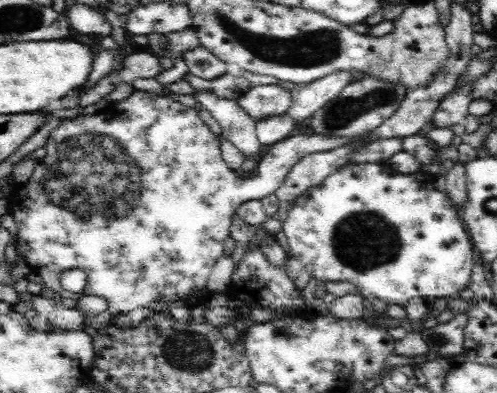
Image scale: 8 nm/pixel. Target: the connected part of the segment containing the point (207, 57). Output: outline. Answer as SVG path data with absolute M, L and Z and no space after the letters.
M204 46L182 53L181 58L186 63L190 74L204 80L212 80L226 73L226 63L216 58Z

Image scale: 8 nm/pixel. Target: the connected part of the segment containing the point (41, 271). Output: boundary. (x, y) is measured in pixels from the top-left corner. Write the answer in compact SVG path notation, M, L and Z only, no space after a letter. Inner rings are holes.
M138 86L135 87L135 90L129 95L126 96L123 100L117 101L115 103L107 104L105 107L103 107L100 111L92 114L84 114L77 115L74 118L63 118L60 119L57 126L48 134L48 138L46 138L46 142L43 145L44 150L46 150L46 154L44 154L44 157L40 160L34 160L33 163L33 171L31 172L30 178L25 183L14 183L13 187L11 188L11 191L9 192L8 196L5 197L6 204L8 204L9 208L9 215L12 216L14 219L14 222L16 223L16 228L18 228L18 234L17 234L17 242L20 245L22 251L26 255L25 257L25 263L31 267L32 272L37 280L39 280L40 283L42 283L46 288L49 288L50 290L54 291L55 293L58 293L63 298L70 298L74 301L78 301L83 296L88 295L94 295L94 296L101 296L102 298L105 298L109 305L109 311L113 316L118 316L119 314L130 312L130 310L136 310L136 308L150 308L151 311L154 312L160 312L160 313L167 313L170 308L172 308L173 305L176 306L184 306L188 307L189 309L196 305L206 305L206 302L210 301L210 295L207 293L207 282L208 278L210 277L210 274L212 273L213 266L216 264L216 262L224 256L223 248L224 248L224 242L226 241L226 238L229 236L229 228L231 225L231 216L232 213L235 212L236 208L240 206L241 204L244 204L245 202L248 202L249 200L260 200L263 198L266 198L266 196L270 196L272 194L275 194L276 190L282 186L282 183L284 182L285 178L288 176L288 172L292 170L292 167L301 159L304 158L304 156L308 154L312 154L314 152L326 152L327 150L332 150L333 148L336 148L337 146L351 143L352 141L355 141L356 139L361 139L364 136L360 136L359 138L330 138L329 136L320 136L319 134L305 134L305 135L295 135L286 137L285 139L282 139L281 141L278 141L274 144L272 144L269 147L265 148L265 153L263 155L258 156L258 175L253 178L239 178L236 176L235 171L230 170L227 167L226 161L223 159L223 156L221 155L221 148L219 147L219 141L210 133L210 129L206 127L206 124L198 117L199 109L195 109L194 107L186 107L177 101L174 101L170 99L169 97L165 97L164 95L157 95L154 92L146 91L144 88L140 88ZM74 268L82 270L87 277L87 284L84 290L80 293L76 292L69 292L68 290L64 290L64 288L61 288L61 273L65 272L66 270L73 270Z

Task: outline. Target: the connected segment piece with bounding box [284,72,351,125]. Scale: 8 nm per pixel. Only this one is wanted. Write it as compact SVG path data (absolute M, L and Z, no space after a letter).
M332 72L291 89L291 104L285 110L296 125L306 124L323 106L350 82L349 72Z

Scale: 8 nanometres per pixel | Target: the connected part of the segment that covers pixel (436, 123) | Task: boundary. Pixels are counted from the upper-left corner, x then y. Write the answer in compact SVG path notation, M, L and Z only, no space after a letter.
M466 84L464 88L458 88L450 98L446 100L441 100L440 104L434 109L433 115L431 116L431 125L433 128L452 128L456 124L464 125L466 122L466 117L468 114L468 106L470 106L470 95L471 95L471 86L474 84Z

